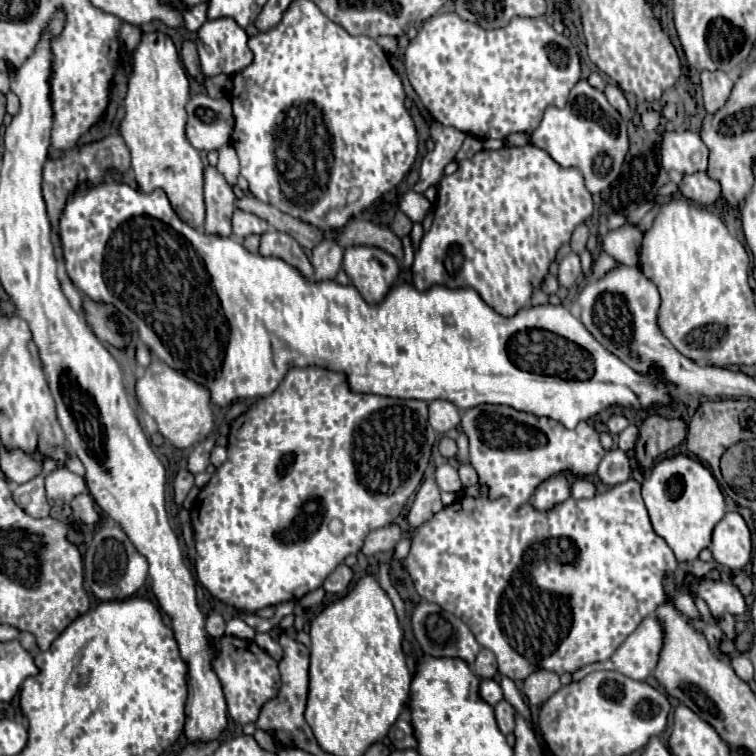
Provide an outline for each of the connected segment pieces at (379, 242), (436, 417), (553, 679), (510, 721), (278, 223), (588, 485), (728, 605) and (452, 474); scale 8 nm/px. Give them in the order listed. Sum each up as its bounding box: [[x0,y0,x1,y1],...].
[[338,220,402,258],[430,400,460,434],[524,670,560,706],[494,700,514,734],[236,196,322,248],[572,476,598,498],[696,580,746,618],[434,464,462,492]]

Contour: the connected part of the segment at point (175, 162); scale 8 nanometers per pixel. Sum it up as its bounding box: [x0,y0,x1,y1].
[120,32,204,228]

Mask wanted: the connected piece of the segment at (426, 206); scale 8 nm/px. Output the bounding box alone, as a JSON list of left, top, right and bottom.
[398,190,430,223]

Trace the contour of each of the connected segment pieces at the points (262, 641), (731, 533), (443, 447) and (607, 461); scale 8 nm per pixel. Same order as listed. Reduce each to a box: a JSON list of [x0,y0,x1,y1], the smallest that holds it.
[[254,634,282,660],[712,512,752,570],[440,436,458,458],[598,448,632,486]]

